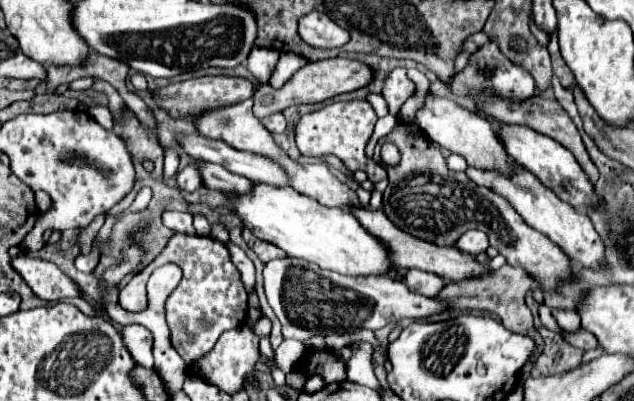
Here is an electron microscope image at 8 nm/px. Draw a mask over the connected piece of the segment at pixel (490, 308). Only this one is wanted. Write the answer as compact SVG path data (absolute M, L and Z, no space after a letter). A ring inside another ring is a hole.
M504 265L494 275L488 275L486 279L466 279L466 281L458 281L458 283L448 283L438 293L438 297L450 301L452 307L454 307L454 311L458 311L458 313L464 313L464 311L490 313L490 315L496 315L500 319L500 323L508 331L514 331L518 335L530 335L534 339L534 343L536 343L536 351L528 359L532 363L542 353L542 349L544 349L544 339L540 335L534 335L538 331L534 329L534 325L532 325L532 313L530 313L530 309L524 303L524 295L526 295L526 291L532 285L534 285L534 281L526 275L526 271L510 267L510 265Z

